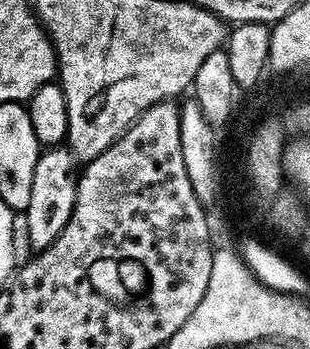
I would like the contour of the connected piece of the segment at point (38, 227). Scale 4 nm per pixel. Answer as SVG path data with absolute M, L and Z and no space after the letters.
M46 147L38 154L36 171L32 175L32 196L24 210L26 217L26 237L34 251L47 249L64 231L76 203L79 174L74 173L76 162L69 148Z

